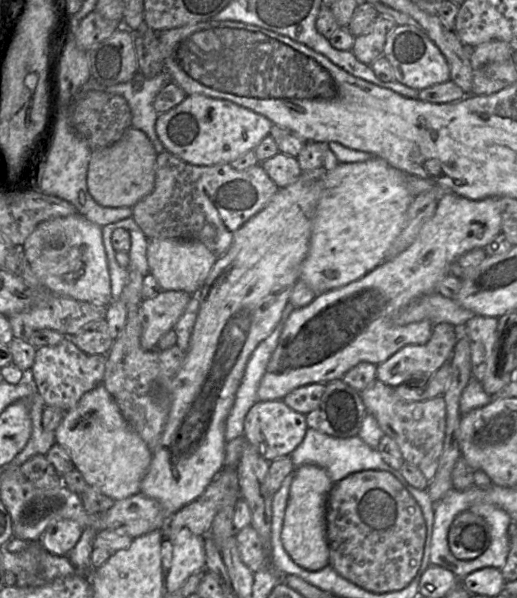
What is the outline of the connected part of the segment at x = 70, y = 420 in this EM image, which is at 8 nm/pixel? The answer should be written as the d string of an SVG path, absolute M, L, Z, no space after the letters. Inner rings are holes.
M103 384L85 393L76 406L64 414L54 434L55 442L68 452L74 468L82 474L87 485L97 488L114 501L140 492L152 452L127 423Z

